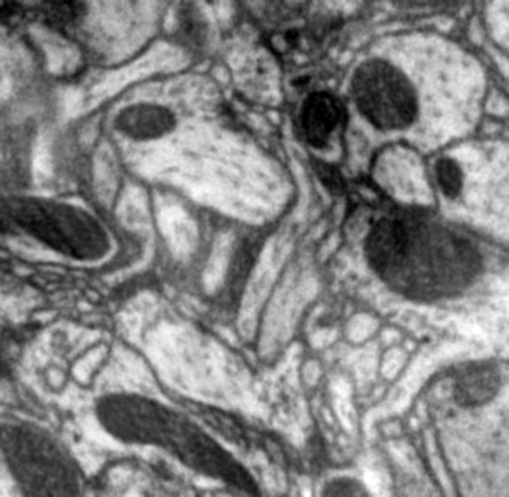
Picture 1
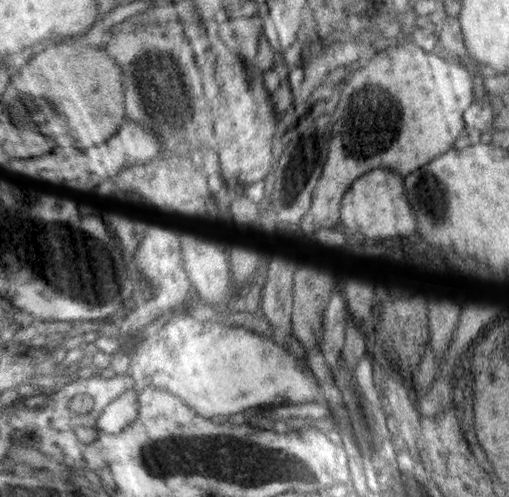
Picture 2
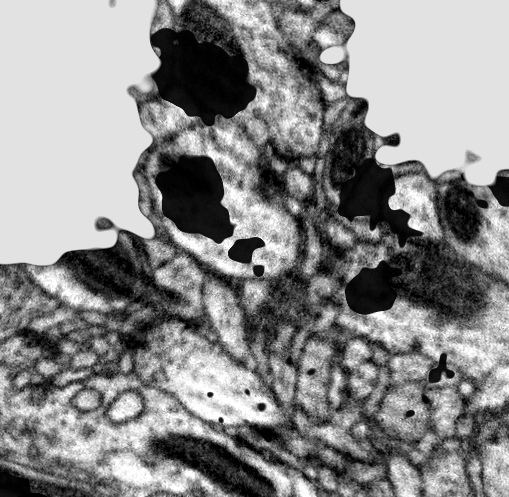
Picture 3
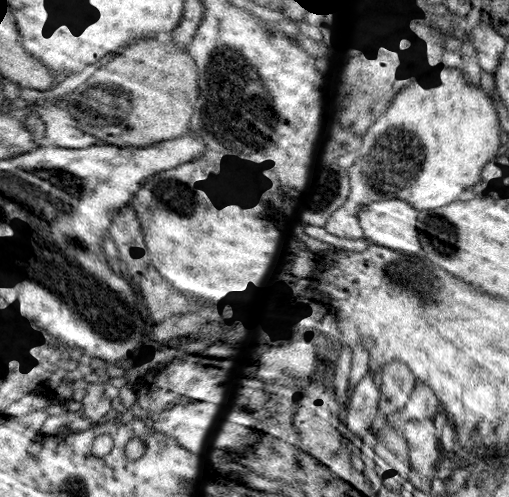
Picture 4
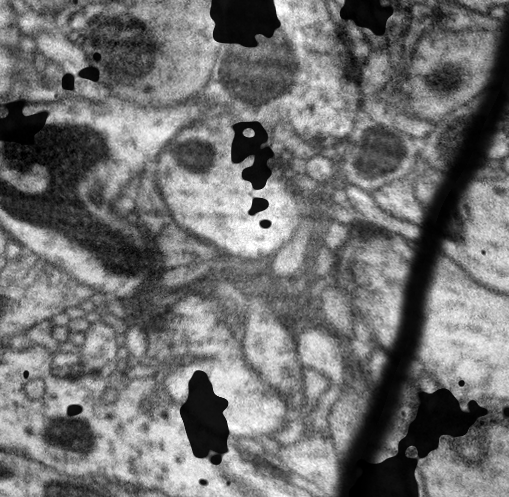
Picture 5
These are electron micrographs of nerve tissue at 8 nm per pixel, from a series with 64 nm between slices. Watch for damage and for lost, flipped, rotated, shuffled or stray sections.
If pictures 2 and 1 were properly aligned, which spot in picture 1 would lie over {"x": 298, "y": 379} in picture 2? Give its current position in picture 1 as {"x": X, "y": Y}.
{"x": 253, "y": 398}

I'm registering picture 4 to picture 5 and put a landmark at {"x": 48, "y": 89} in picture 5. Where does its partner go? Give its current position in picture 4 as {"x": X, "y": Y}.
{"x": 23, "y": 142}

